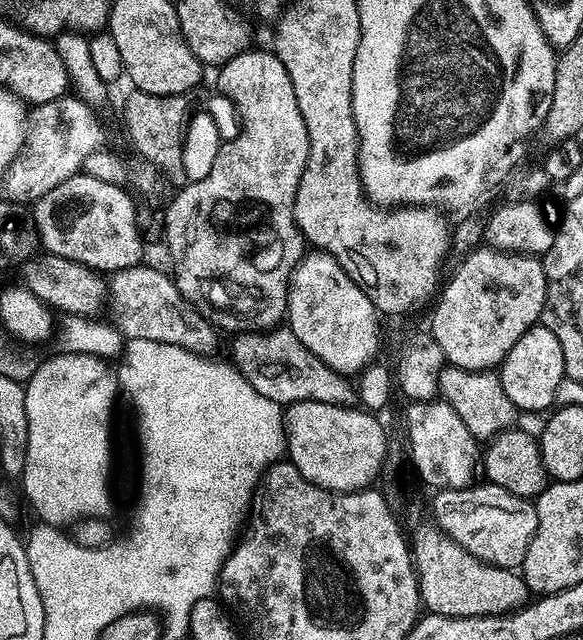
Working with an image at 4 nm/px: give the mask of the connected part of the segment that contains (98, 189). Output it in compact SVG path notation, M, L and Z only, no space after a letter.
M84 171L52 187L48 195L32 205L32 216L45 252L84 263L103 275L113 275L139 264L143 257L138 213L126 192L123 186L103 183Z

